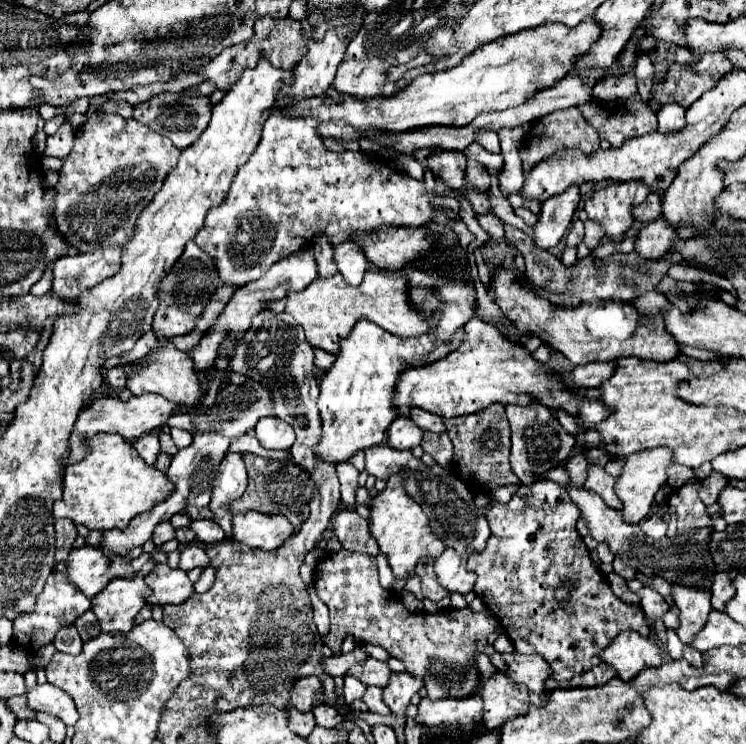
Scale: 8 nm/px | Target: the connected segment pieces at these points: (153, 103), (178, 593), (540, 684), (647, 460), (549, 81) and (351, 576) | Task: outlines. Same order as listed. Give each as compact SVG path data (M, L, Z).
M185 91L179 93L159 93L153 99L135 105L135 113L133 119L151 127L153 131L157 131L159 135L167 135L175 147L179 149L187 149L191 143L195 143L195 139L199 139L201 131L207 129L207 123L211 119L211 101L209 97L201 97L201 95L189 95Z
M155 565L145 583L151 589L145 603L147 605L179 605L193 595L193 583L181 569L171 569L169 565Z
M505 653L507 677L515 683L525 683L527 689L539 697L547 693L545 681L551 677L551 667L539 655L521 655L521 653Z
M653 447L647 451L637 451L627 457L623 473L615 483L615 493L623 501L623 521L625 523L639 523L643 521L653 505L653 497L659 487L667 481L667 467L673 465L673 455L667 447Z
M585 19L577 27L567 27L563 23L547 23L543 27L527 29L505 39L497 39L463 57L453 69L441 73L419 75L409 87L393 97L375 99L355 99L345 97L341 101L331 101L323 97L303 99L293 107L287 107L291 117L313 117L317 121L347 121L353 127L381 127L387 131L403 133L425 125L453 125L465 127L479 113L503 111L525 103L535 95L535 91L553 87L571 71L571 63L589 51L591 43L599 39L603 29L595 19Z
M341 549L335 555L327 555L323 561L317 563L315 567L315 593L317 597L329 607L329 617L331 617L331 629L327 635L321 637L323 645L327 645L331 651L339 651L343 639L351 633L357 643L371 643L371 645L381 645L391 657L397 657L403 661L405 669L409 675L415 675L423 679L427 697L429 699L461 699L471 693L475 693L475 687L479 687L481 673L473 661L475 657L475 643L477 641L487 641L487 637L499 629L497 621L493 619L491 613L473 613L469 607L465 609L447 609L447 613L439 611L435 615L427 612L407 611L401 601L395 601L387 591L379 585L377 577L377 567L375 561L369 555L363 553L351 553Z

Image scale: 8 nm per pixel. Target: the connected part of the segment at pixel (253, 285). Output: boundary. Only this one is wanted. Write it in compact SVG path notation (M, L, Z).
M307 247L295 255L289 255L285 259L281 259L279 263L275 263L261 279L247 283L245 287L237 289L235 295L229 299L227 307L223 309L223 313L219 315L219 319L215 321L215 325L205 333L205 337L191 349L191 359L197 371L205 371L211 369L217 355L219 355L219 347L221 343L229 341L229 339L239 339L249 327L251 327L251 319L265 311L269 307L269 303L279 301L287 295L287 291L303 291L307 285L311 285L311 281L317 279L317 263L313 257L313 249Z

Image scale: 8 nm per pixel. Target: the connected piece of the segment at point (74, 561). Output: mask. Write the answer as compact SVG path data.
M81 547L69 553L69 567L67 577L75 587L79 587L89 599L103 591L111 579L127 579L135 575L131 567L131 557L119 555L103 555L95 547Z

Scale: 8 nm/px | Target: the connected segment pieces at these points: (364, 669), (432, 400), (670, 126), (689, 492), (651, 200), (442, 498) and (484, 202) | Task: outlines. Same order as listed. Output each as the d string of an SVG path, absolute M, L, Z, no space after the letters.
M367 657L367 663L359 663L359 667L351 667L351 671L347 671L347 675L353 675L357 679L361 679L361 683L375 685L375 687L385 687L391 675L391 669L387 667L385 661L377 661L373 657Z
M477 317L465 325L465 339L457 351L431 365L409 367L403 371L399 387L395 387L395 409L401 417L407 417L407 411L413 407L439 417L459 417L481 411L491 403L527 405L531 401L537 401L551 411L563 409L567 415L579 417L583 423L599 423L611 413L611 407L599 399L579 397L575 387L563 383L555 369L535 361L521 343L509 341L499 329Z
M677 103L661 107L657 113L659 131L681 131L685 127L685 109Z
M699 479L687 481L683 487L679 487L671 499L669 499L669 511L677 513L679 527L703 527L713 525L711 517L705 513L705 505L699 499Z
M649 193L647 201L633 209L635 221L641 221L641 223L651 223L651 221L659 219L661 215L663 215L663 207L661 207L661 195L659 193Z
M389 445L369 447L365 451L365 469L369 475L375 475L383 481L387 481L391 475L399 475L403 479L407 495L411 495L411 499L415 499L423 507L423 513L429 517L431 531L439 535L439 539L443 539L447 547L459 551L459 555L465 555L467 549L469 553L483 551L483 547L487 545L487 539L491 535L487 519L475 507L473 491L451 471L439 467L437 463L427 467L421 459L413 457L411 451L397 451Z
M469 189L467 191L467 199L469 199L469 203L473 205L473 209L475 209L475 213L489 213L491 211L491 205L489 205L489 197L487 197L487 193L483 193L483 195L479 195L479 193L475 193L473 189Z

